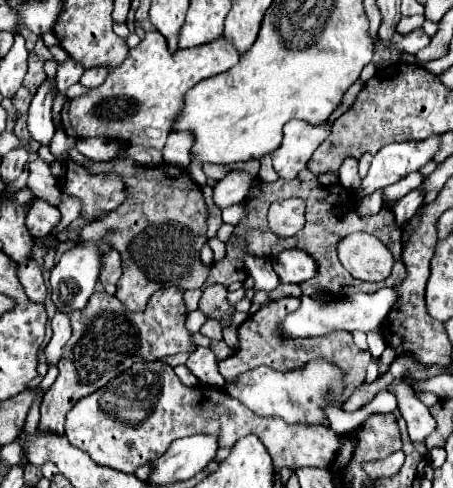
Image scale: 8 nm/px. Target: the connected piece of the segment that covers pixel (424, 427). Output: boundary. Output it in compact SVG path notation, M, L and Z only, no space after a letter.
M393 382L389 386L389 392L397 396L399 410L407 422L409 438L413 442L423 442L433 432L433 428L437 428L437 424L433 424L433 416L429 408L421 400L417 400L413 390L403 382Z

